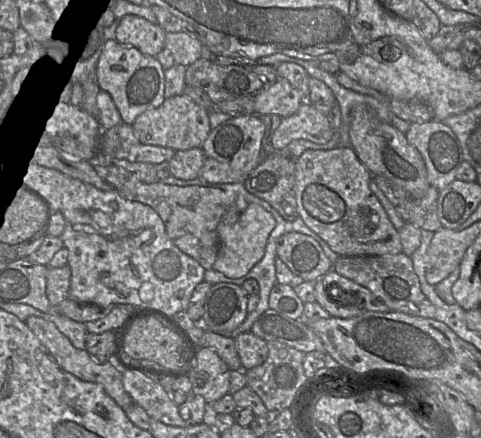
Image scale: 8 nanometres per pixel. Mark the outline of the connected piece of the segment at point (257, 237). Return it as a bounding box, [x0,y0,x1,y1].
[213,203,276,278]

